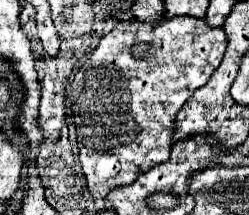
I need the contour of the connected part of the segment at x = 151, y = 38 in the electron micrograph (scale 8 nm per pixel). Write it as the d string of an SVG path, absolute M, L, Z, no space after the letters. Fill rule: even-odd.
M176 16L164 20L160 26L142 22L116 22L116 26L100 40L98 48L86 58L74 76L70 100L72 118L78 132L78 150L82 172L88 180L88 190L94 198L106 198L110 190L132 184L138 176L148 172L152 166L170 158L170 140L174 134L174 118L184 102L204 86L210 74L220 66L228 36L222 28L212 30L204 20L192 16ZM136 42L148 42L152 54L148 58L132 56Z

